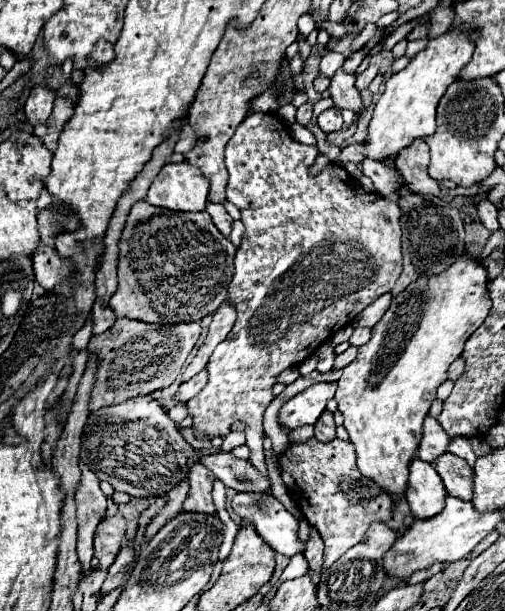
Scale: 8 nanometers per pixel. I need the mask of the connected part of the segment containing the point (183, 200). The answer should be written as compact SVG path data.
M167 163L153 179L147 203L173 211L203 211L209 179L189 163Z

